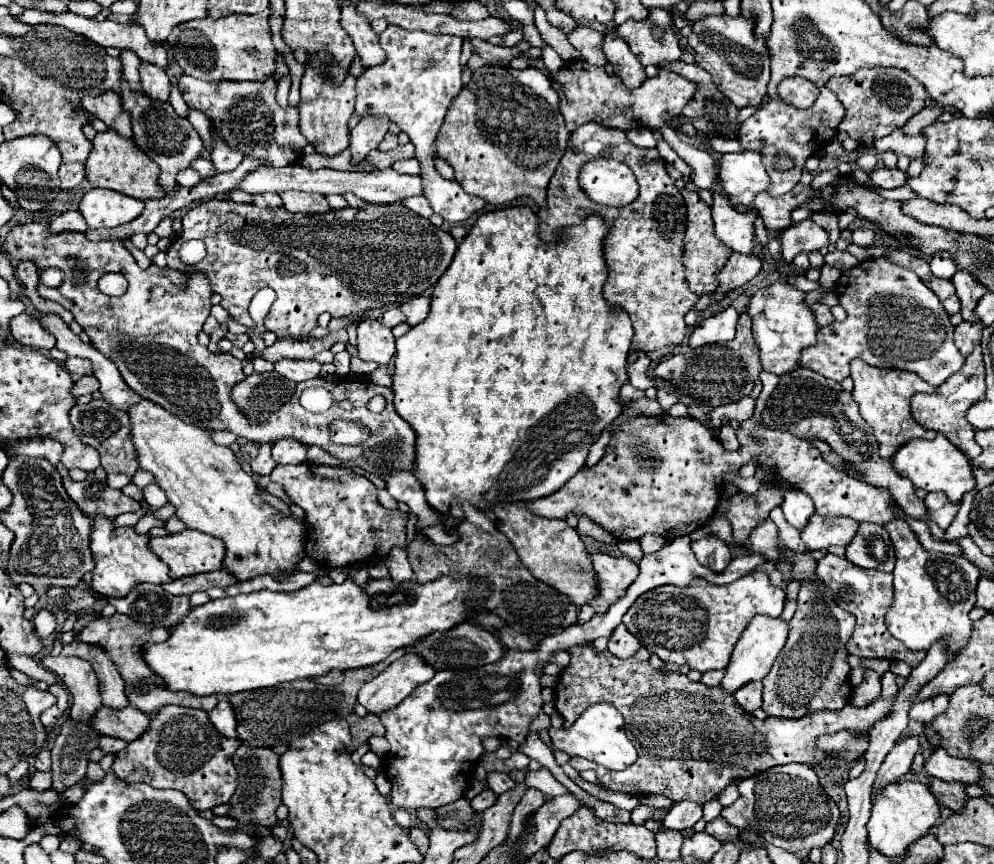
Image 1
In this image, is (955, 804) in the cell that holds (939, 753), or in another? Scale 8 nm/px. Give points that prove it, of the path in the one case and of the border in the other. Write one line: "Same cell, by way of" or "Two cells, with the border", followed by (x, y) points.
Two cells, with the border (930, 776), (934, 776), (934, 778), (939, 778), (940, 780), (945, 780), (946, 782), (959, 782), (964, 785)

